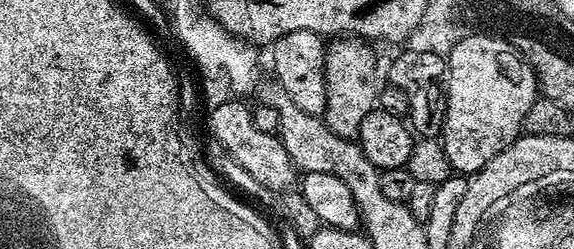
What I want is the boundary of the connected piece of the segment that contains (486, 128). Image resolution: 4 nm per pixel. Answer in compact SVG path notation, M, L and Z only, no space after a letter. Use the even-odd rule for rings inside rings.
M495 33L468 34L452 44L446 55L446 101L442 119L442 141L444 151L453 171L471 176L481 170L494 156L501 154L513 141L519 138L524 128L526 112L538 96L536 74L530 63L525 62L520 51Z

